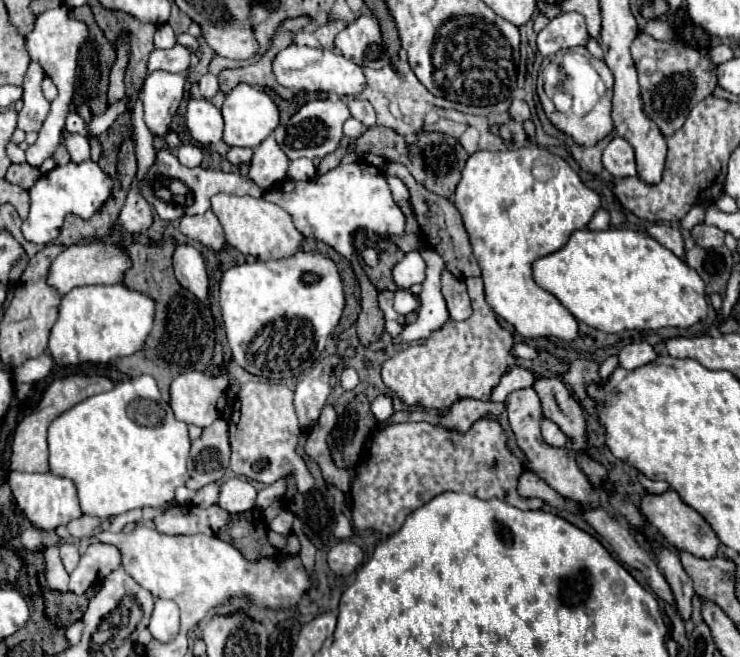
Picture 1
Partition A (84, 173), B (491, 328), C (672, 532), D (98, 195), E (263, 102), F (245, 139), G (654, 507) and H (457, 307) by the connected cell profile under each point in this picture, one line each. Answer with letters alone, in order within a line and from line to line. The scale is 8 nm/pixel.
A D
B
C G
E F
H

